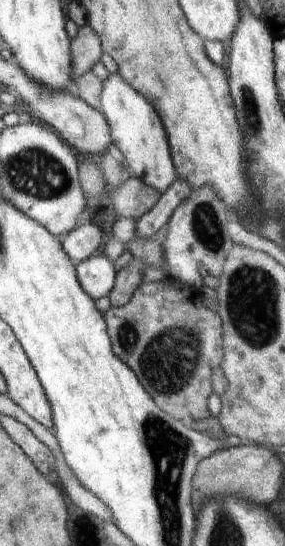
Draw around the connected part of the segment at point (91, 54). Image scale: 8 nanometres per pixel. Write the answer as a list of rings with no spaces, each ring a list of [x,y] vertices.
[[[83,25],[83,28],[79,28],[76,37],[70,40],[70,49],[75,82],[75,78],[81,76],[86,70],[93,68],[94,64],[100,60],[101,44],[99,44],[99,36],[89,26]]]

